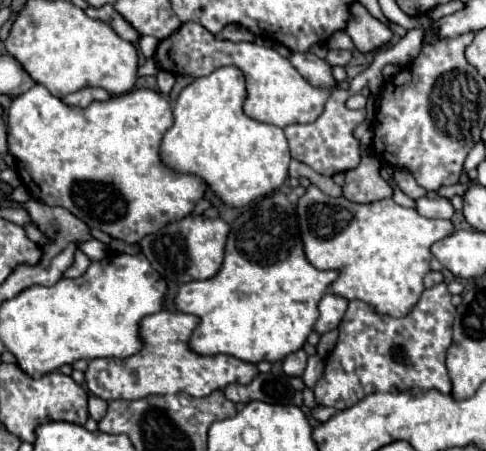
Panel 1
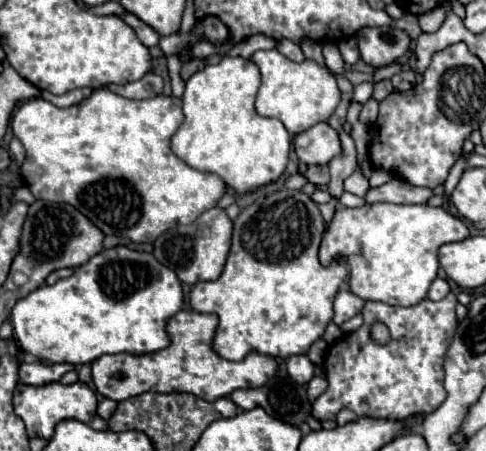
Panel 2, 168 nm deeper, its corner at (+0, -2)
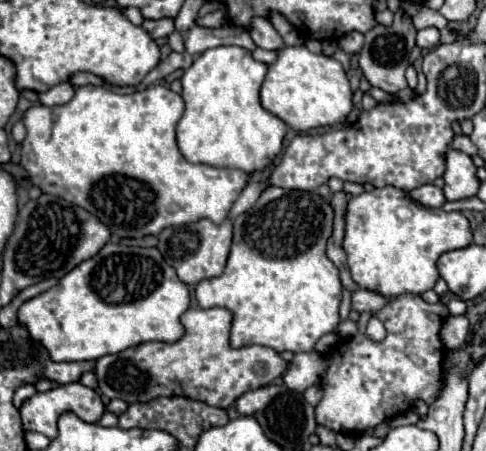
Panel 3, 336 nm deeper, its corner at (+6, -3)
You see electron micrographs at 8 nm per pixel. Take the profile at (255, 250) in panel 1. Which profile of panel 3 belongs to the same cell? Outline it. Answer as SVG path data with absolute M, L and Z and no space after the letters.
M267 188L245 214L233 220L233 244L225 272L217 278L201 280L195 298L201 308L227 308L233 314L231 348L251 344L273 348L275 352L311 352L315 342L335 330L339 322L341 280L337 266L325 256L325 244L333 230L333 210L325 198L313 192Z

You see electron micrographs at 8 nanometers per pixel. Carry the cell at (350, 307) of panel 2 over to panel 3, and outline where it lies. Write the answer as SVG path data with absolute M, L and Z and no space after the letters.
M357 288L351 296L351 310L357 310L357 312L377 312L379 308L383 308L385 304L389 302L389 298L381 296L381 294L375 294L375 292L369 292L369 290L363 290L363 288Z

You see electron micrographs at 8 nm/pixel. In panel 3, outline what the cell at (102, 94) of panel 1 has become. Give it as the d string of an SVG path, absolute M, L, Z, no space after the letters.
M69 82L57 84L53 88L49 88L47 92L39 94L39 102L45 106L57 106L57 104L67 104L75 94L75 88Z

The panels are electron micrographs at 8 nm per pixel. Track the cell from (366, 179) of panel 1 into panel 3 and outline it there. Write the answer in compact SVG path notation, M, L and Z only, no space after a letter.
M425 184L425 186L413 188L413 190L409 190L409 196L411 196L415 202L419 202L419 204L423 204L423 206L433 206L433 208L439 208L439 206L443 206L443 202L445 202L443 190L437 188L437 186L433 186L433 184Z

